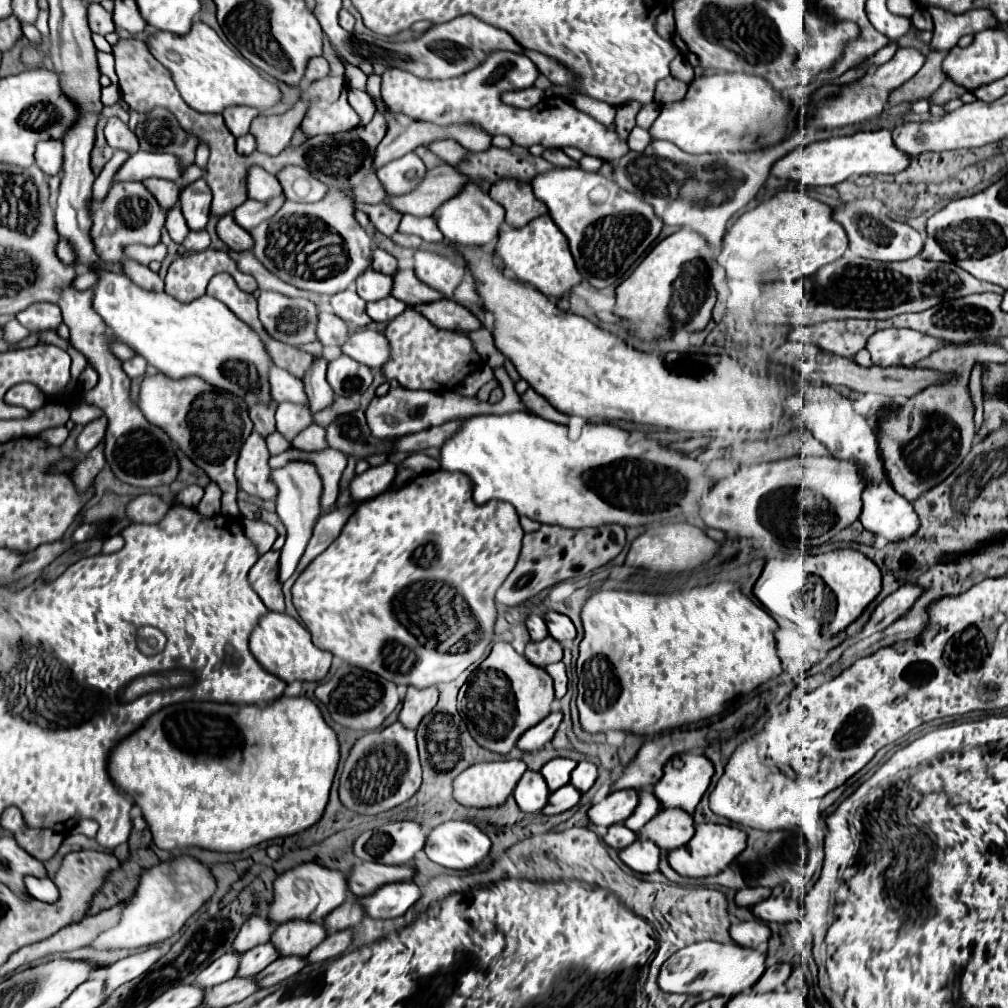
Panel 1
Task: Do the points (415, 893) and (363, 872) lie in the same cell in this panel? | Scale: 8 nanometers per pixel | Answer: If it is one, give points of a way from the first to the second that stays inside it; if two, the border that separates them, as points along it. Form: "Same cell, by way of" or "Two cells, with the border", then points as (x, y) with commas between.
Two cells, with the border (359, 898), (368, 897), (368, 895), (373, 895), (380, 887), (388, 886), (388, 883), (401, 883), (404, 881), (412, 881)

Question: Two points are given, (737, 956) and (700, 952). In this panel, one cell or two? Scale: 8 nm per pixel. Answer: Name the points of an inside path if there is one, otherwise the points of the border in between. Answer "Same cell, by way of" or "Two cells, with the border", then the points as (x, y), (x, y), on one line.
Same cell, by way of (719, 959)

